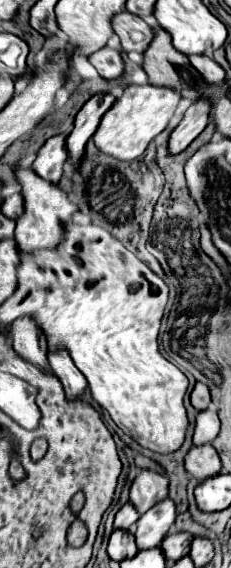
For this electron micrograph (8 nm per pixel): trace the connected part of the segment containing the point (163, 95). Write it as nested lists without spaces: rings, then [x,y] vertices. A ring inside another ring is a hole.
[[[130,84],[124,94],[112,104],[112,108],[102,116],[100,126],[96,134],[92,136],[94,144],[106,152],[108,156],[114,156],[118,160],[134,160],[138,158],[146,146],[166,128],[170,118],[174,116],[174,110],[180,102],[180,94],[172,88],[152,86],[152,84]]]

